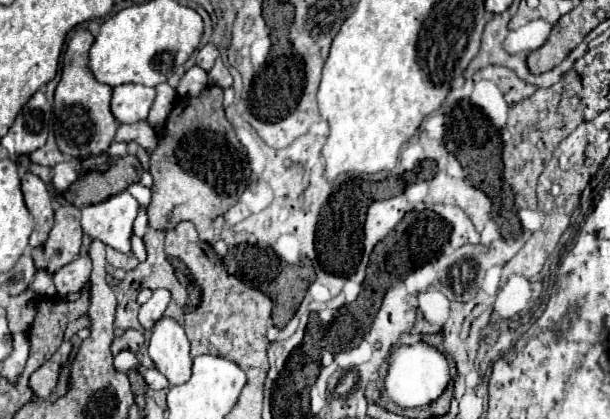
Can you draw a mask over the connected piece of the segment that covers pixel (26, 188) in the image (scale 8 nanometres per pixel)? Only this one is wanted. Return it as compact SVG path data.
M30 172L22 174L22 192L24 192L24 200L26 200L28 210L36 220L36 228L30 236L30 244L42 244L44 236L50 232L50 228L54 224L52 196L50 196L46 184Z

